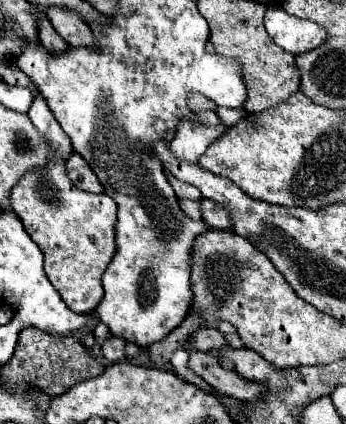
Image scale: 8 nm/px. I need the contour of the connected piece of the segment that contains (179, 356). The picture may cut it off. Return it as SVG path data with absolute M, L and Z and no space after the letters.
M180 348L173 353L170 362L178 375L183 379L187 379L189 383L200 387L200 389L207 393L214 394L216 396L225 396L211 388L202 378L193 373L188 366L188 360L189 352L185 348Z

